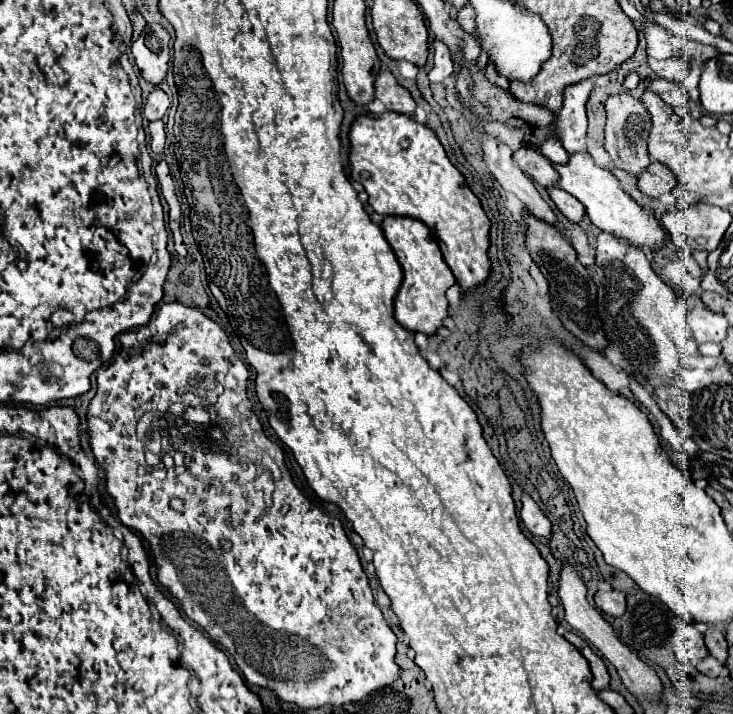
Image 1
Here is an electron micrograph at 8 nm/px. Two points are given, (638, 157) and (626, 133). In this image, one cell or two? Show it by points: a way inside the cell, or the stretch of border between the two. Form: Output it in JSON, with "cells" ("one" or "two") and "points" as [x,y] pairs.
{"cells":"one","points":[[640,152]]}

